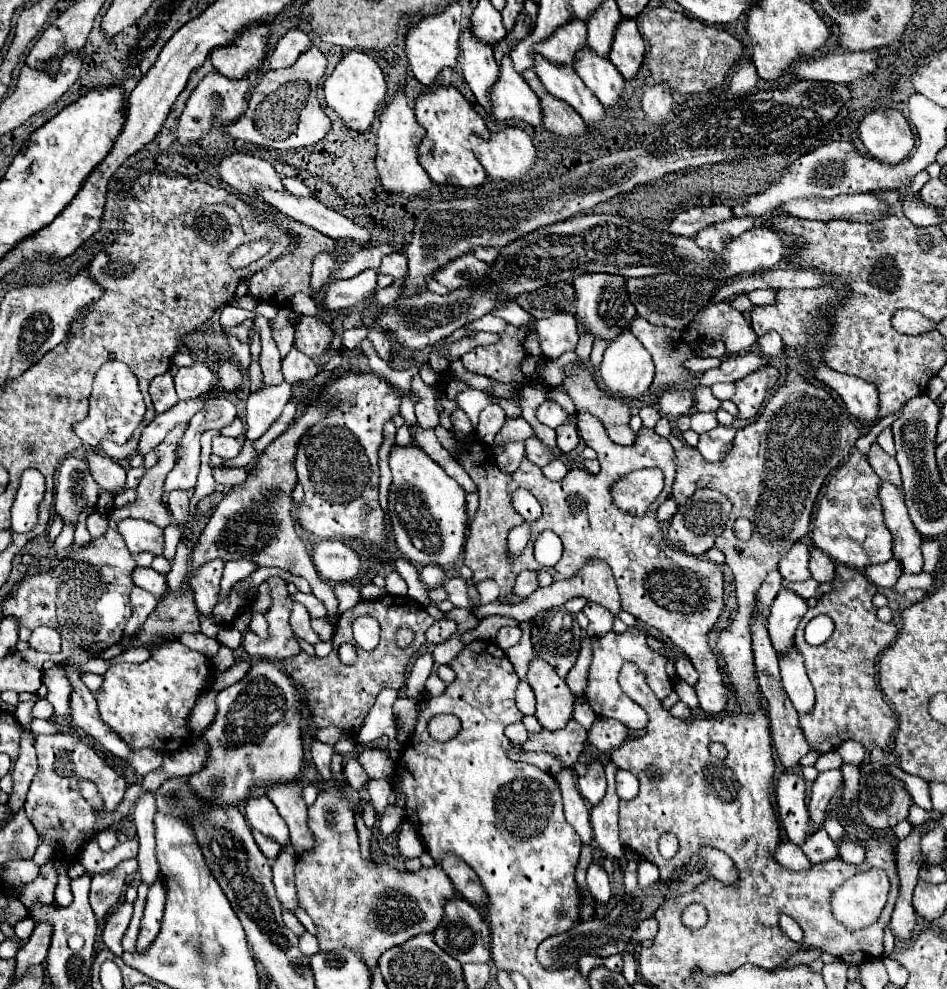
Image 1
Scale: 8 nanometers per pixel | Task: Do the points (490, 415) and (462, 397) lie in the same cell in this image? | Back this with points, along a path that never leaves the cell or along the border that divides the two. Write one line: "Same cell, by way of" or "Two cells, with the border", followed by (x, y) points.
Two cells, with the border (475, 429), (479, 423), (481, 410), (483, 410), (485, 406), (488, 406), (488, 403), (498, 403)

